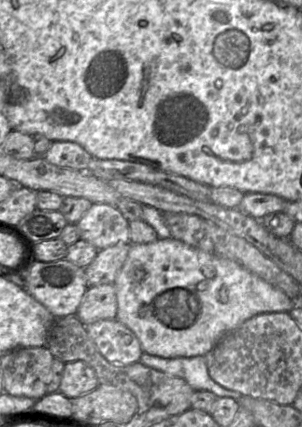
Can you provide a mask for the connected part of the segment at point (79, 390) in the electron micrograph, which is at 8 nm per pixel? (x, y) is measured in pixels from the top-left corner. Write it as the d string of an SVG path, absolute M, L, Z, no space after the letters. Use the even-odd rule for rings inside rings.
M84 361L65 363L59 392L68 399L75 399L89 393L99 386L94 369Z

